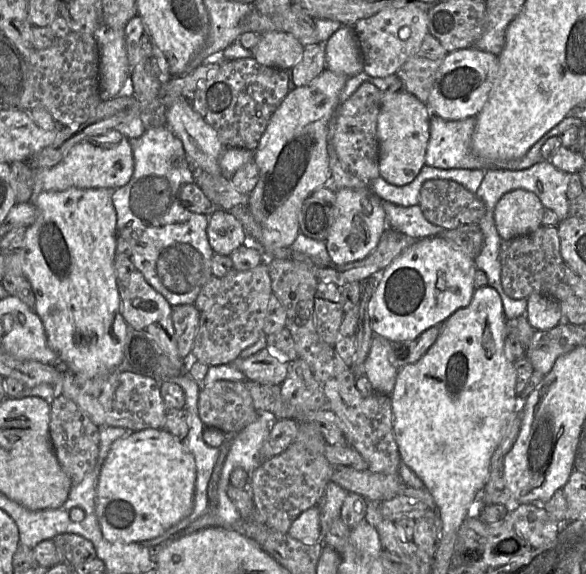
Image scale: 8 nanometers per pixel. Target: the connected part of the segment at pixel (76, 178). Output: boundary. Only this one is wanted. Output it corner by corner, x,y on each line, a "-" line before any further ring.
116,129
82,140
57,165
34,171
34,196
42,192
63,191
69,187
117,189
125,186
134,173
134,156
129,141

